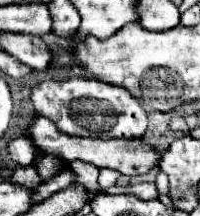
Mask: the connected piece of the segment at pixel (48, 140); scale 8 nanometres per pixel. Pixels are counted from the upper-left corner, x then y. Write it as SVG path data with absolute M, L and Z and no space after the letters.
M37 116L37 120L29 128L33 142L37 148L41 148L45 154L55 154L65 158L65 162L71 160L83 160L89 164L95 164L97 168L113 168L119 170L125 176L137 176L149 172L157 164L157 156L151 146L143 144L141 140L95 140L95 138L79 138L79 136L67 136L57 130L57 126L43 118Z

